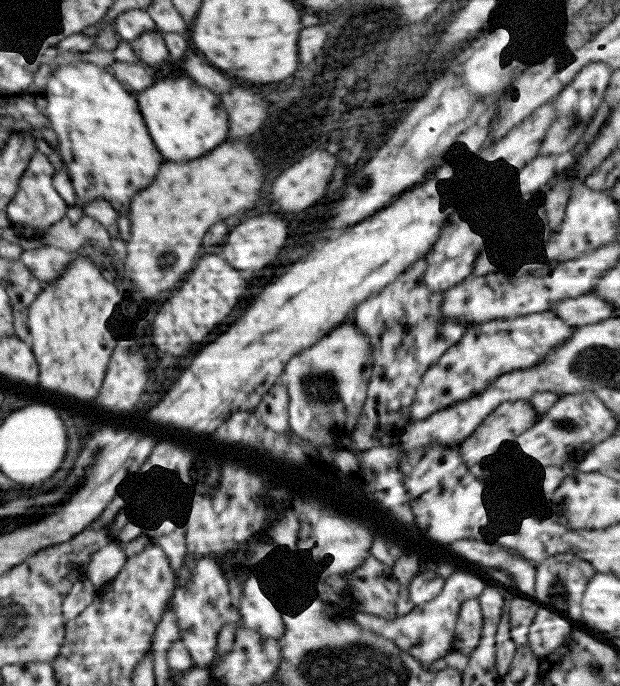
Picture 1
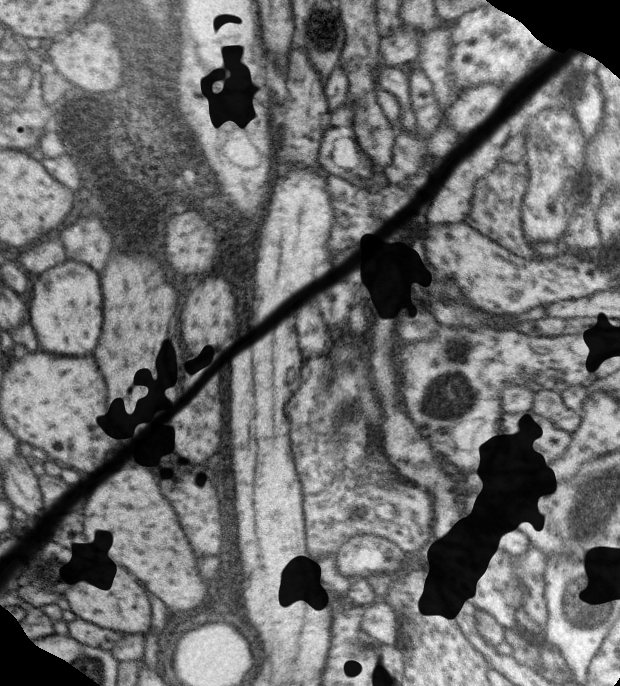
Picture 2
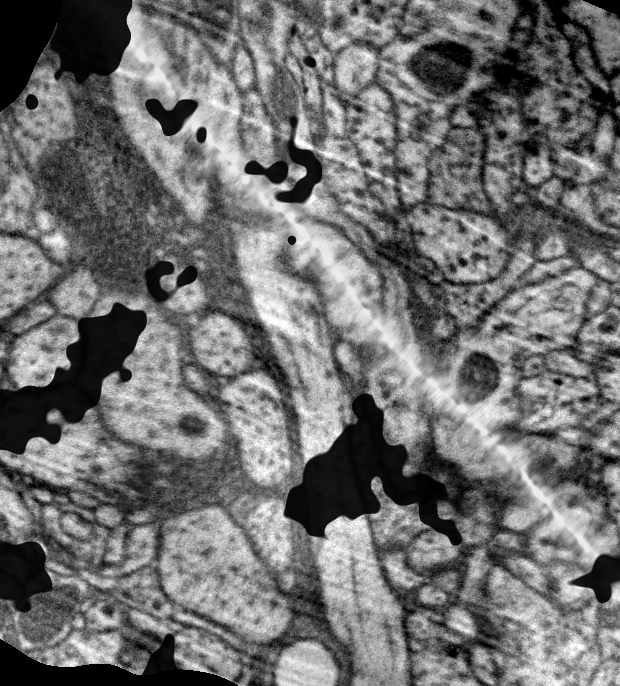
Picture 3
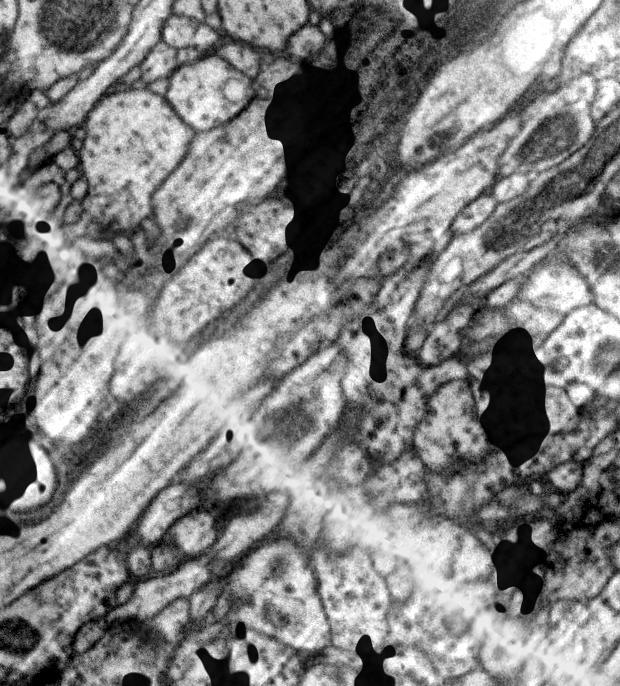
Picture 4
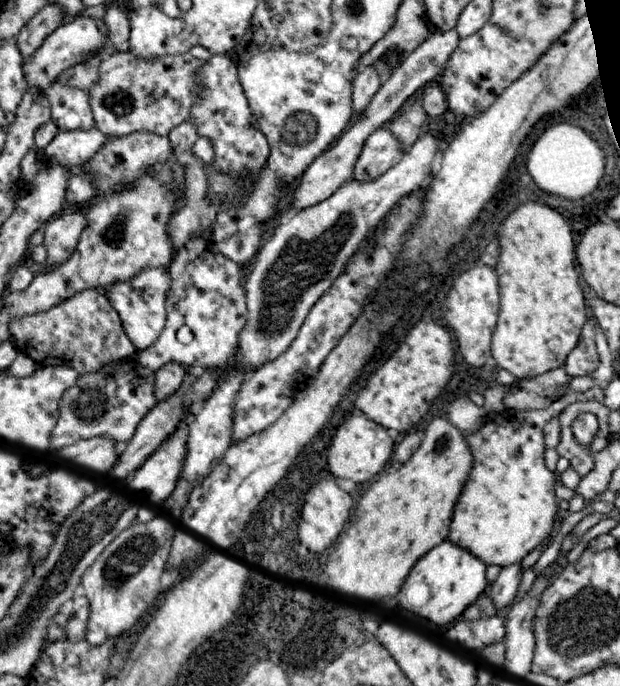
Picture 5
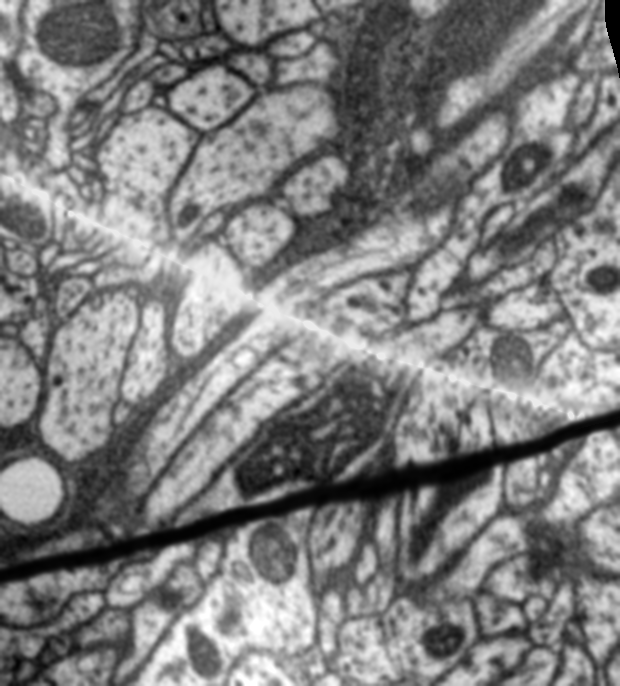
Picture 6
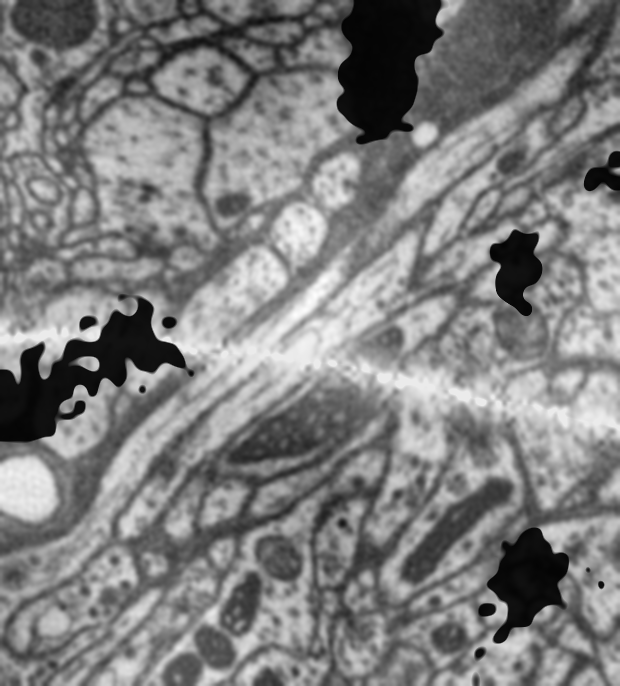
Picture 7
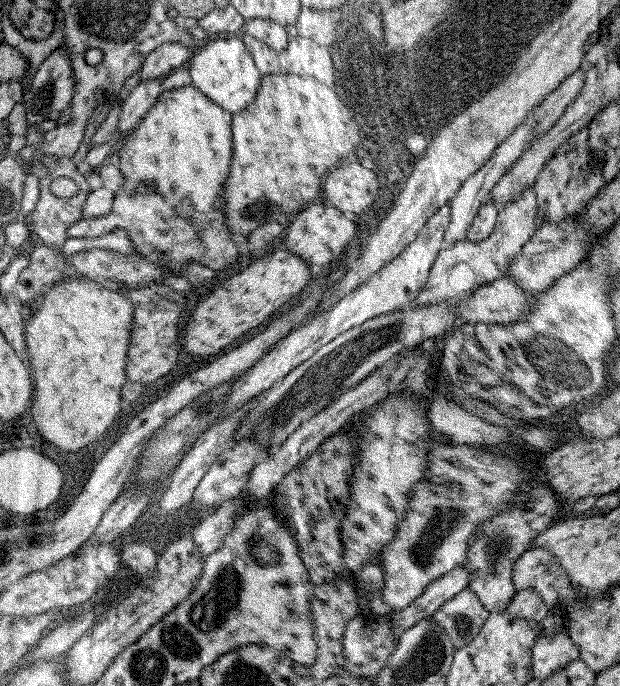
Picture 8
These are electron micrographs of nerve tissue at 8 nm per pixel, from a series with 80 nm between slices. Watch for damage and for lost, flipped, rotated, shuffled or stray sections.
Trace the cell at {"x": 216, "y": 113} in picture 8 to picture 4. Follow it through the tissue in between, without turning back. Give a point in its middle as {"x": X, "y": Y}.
{"x": 133, "y": 142}

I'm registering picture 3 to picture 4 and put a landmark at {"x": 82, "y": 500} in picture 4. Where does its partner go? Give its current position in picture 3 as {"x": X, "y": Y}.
{"x": 352, "y": 620}

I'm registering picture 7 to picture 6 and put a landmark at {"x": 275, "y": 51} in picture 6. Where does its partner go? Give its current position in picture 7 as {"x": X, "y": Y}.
{"x": 271, "y": 37}

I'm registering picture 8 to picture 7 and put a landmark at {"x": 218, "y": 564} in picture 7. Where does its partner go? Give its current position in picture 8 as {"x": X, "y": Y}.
{"x": 196, "y": 557}

